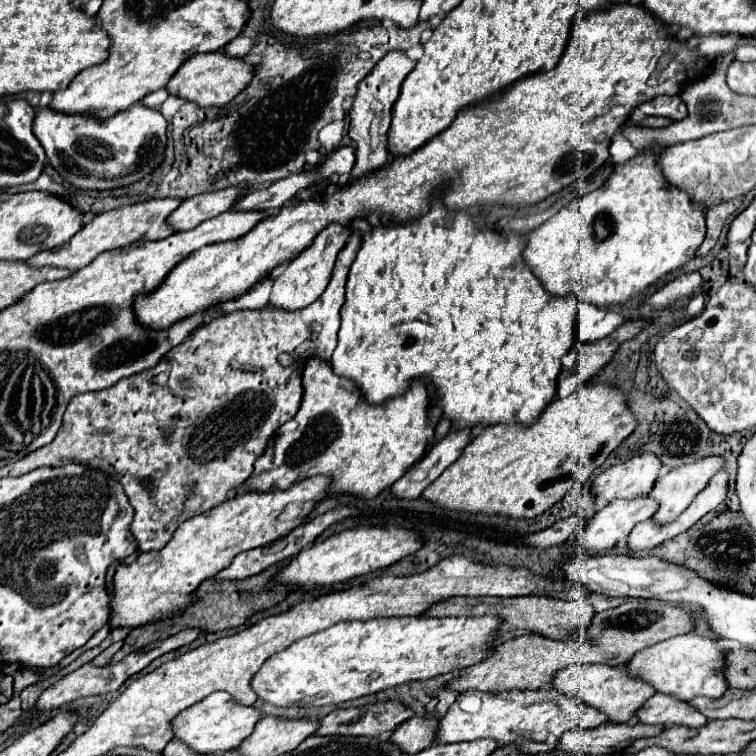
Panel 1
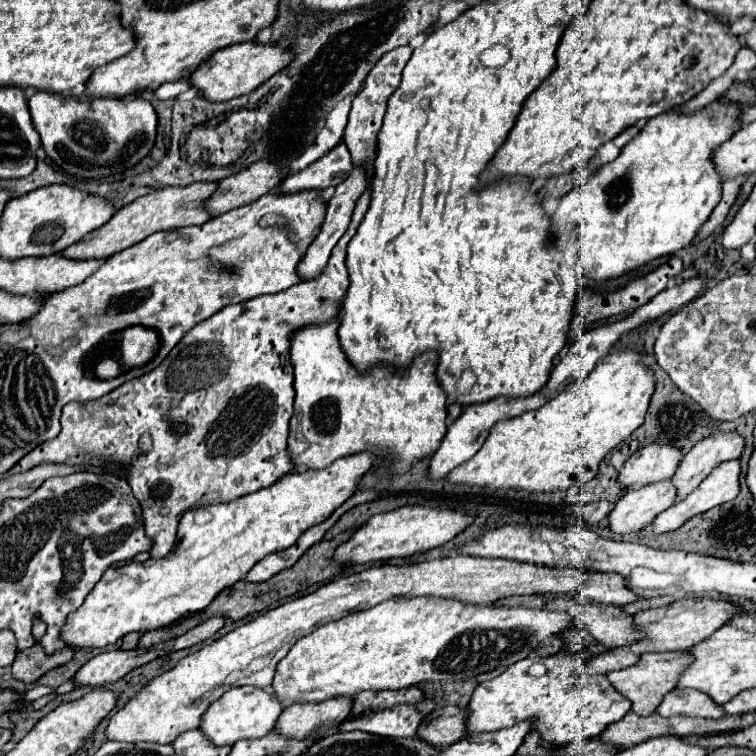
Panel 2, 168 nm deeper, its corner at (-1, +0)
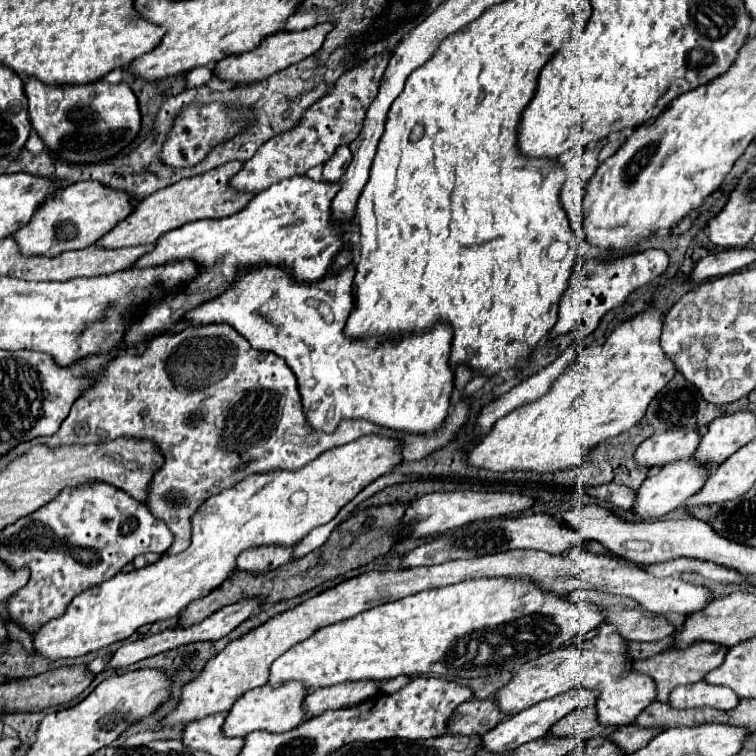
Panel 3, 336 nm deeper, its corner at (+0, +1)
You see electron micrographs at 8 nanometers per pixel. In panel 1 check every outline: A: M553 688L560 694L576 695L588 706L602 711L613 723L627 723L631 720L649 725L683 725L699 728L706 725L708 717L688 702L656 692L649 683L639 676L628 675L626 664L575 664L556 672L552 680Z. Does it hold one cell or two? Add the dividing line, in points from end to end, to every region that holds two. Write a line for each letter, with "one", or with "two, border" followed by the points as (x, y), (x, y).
A: two, border (655, 691), (635, 712), (633, 719)

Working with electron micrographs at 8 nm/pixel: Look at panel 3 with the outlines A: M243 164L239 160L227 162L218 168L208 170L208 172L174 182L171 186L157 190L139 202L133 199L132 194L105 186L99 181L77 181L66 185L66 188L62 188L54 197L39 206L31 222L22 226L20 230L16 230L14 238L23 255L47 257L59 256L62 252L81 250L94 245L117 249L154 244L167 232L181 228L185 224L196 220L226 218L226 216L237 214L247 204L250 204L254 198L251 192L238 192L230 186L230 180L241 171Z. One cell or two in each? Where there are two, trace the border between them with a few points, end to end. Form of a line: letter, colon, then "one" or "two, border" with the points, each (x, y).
A: two, border (138, 202), (131, 213), (105, 234), (96, 244)

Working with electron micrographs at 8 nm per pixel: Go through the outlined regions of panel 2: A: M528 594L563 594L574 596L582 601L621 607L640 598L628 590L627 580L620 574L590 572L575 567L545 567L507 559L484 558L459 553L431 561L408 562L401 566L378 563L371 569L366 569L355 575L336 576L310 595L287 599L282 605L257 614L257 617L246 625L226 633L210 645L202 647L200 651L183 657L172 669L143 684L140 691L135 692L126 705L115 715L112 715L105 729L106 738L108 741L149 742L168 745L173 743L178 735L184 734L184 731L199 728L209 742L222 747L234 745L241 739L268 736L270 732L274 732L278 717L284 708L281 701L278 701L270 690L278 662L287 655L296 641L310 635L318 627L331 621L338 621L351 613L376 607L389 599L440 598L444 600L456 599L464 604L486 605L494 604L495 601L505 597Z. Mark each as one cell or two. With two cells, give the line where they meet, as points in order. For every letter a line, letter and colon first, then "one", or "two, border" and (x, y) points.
A: two, border (269, 689), (242, 685), (226, 690), (202, 712), (199, 718), (199, 727)

